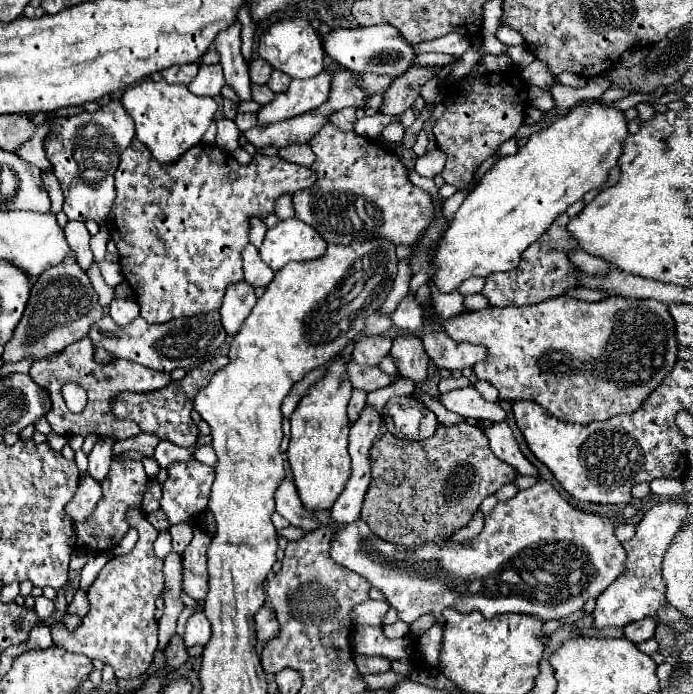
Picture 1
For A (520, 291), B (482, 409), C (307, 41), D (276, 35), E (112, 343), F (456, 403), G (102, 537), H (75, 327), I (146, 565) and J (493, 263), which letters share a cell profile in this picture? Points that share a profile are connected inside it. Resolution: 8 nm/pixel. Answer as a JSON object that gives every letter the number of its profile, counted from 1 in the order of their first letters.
{"A":1,"B":2,"C":3,"D":3,"E":4,"F":2,"G":5,"H":6,"I":7,"J":8}

